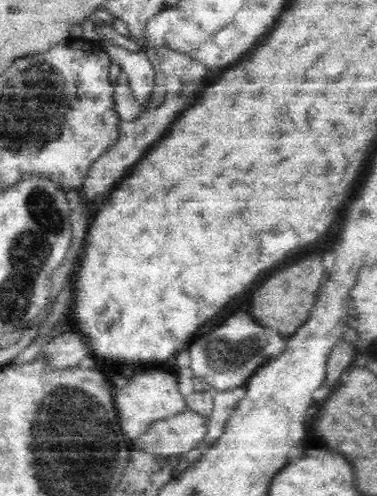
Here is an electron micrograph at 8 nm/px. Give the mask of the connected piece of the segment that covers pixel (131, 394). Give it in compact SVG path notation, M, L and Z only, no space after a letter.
M141 372L132 376L122 390L114 392L120 425L133 442L148 434L156 422L170 420L189 409L186 397L180 392L178 378L173 372Z

